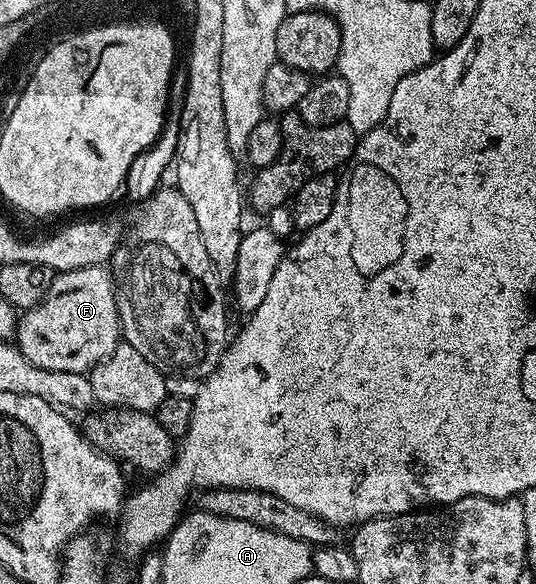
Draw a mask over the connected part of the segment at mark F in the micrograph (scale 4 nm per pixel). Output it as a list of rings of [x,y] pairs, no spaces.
[[[92,265],[74,271],[57,273],[48,292],[38,306],[27,309],[17,323],[16,345],[20,353],[36,366],[63,373],[87,373],[116,349],[122,338],[117,313],[115,279],[103,265]]]

